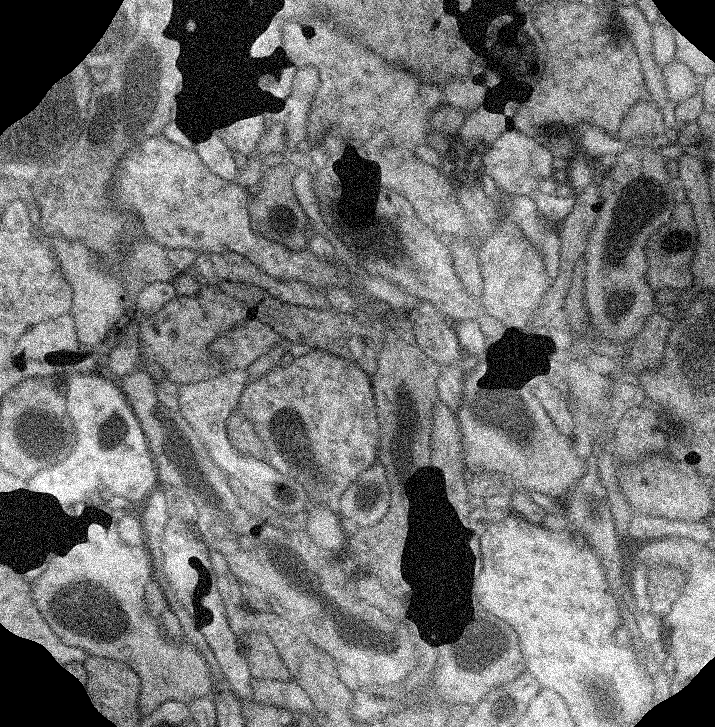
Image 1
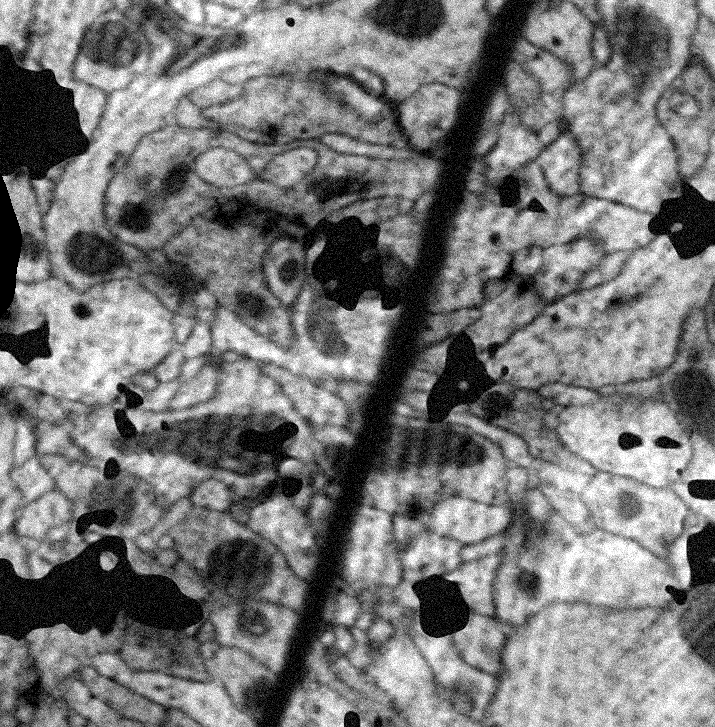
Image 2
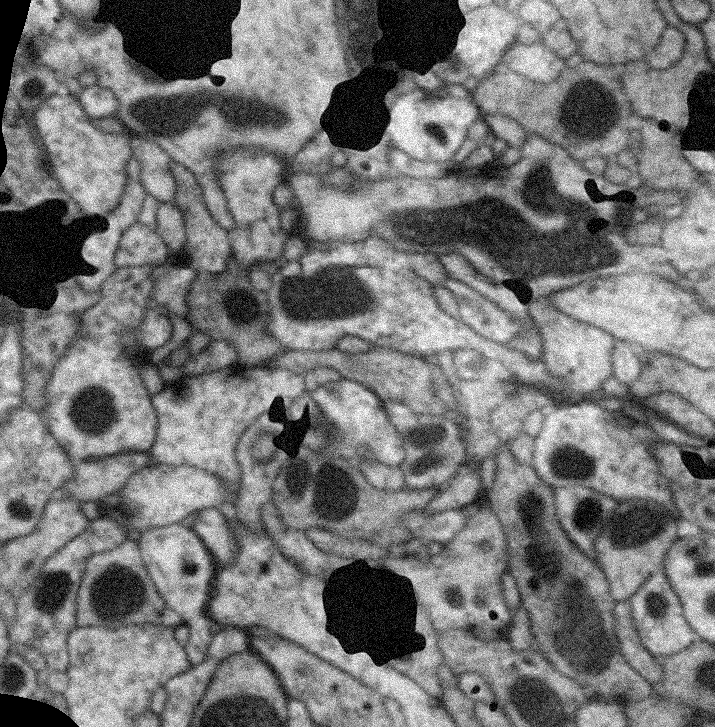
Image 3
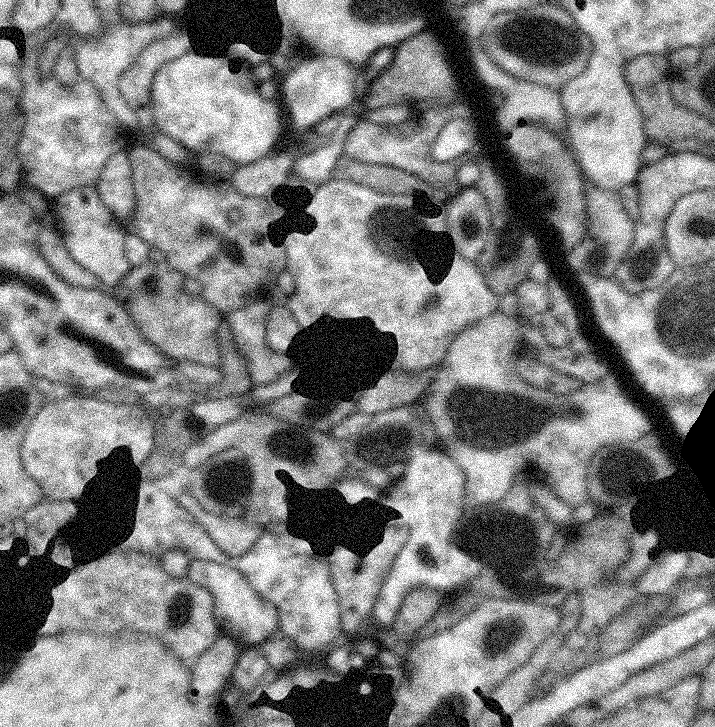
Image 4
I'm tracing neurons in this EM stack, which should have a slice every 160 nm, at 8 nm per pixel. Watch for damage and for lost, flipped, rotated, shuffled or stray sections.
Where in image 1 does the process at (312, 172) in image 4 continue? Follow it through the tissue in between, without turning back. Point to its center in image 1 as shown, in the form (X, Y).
(208, 405)

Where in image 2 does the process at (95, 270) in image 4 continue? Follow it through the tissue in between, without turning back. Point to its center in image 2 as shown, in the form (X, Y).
(561, 266)

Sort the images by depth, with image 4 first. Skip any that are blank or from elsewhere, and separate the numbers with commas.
4, 2, 1, 3

